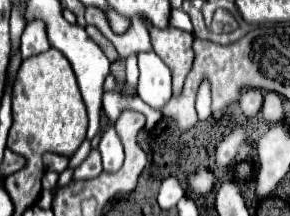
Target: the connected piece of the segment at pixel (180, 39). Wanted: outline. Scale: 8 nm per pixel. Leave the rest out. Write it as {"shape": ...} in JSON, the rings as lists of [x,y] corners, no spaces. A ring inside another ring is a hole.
{"shape":[[[151,27],[153,51],[163,59],[163,63],[173,73],[173,95],[179,95],[185,77],[193,65],[193,35],[179,31],[175,27],[155,29]]]}

